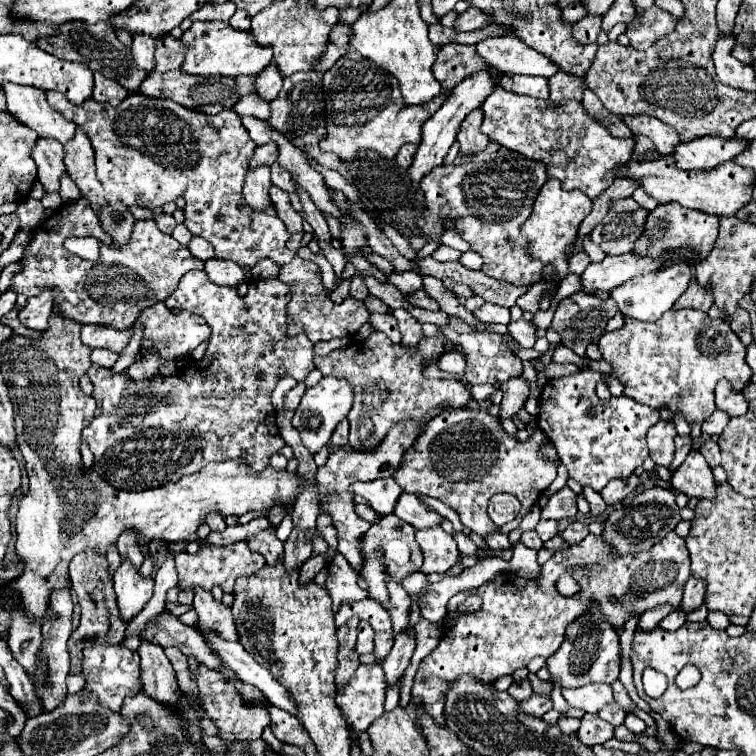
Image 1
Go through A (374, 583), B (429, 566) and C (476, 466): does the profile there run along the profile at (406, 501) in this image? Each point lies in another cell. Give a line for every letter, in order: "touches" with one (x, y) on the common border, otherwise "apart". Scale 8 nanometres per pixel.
A: touches (404, 521)
B: touches (428, 528)
C: touches (409, 492)

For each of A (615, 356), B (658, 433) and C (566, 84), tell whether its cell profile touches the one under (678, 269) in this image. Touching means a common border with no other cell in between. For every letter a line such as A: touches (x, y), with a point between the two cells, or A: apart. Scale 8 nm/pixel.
A: touches (648, 321)
B: apart
C: apart

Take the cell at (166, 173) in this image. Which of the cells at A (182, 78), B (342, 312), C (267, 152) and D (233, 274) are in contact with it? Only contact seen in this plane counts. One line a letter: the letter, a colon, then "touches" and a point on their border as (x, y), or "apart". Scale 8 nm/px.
A: touches (184, 106)
B: touches (290, 260)
C: touches (251, 157)
D: touches (230, 260)

